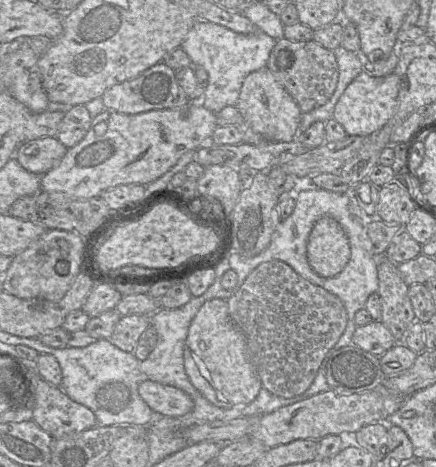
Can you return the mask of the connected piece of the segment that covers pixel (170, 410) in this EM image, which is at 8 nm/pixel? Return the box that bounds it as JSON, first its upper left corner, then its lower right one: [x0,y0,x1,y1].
[138,381,194,416]

